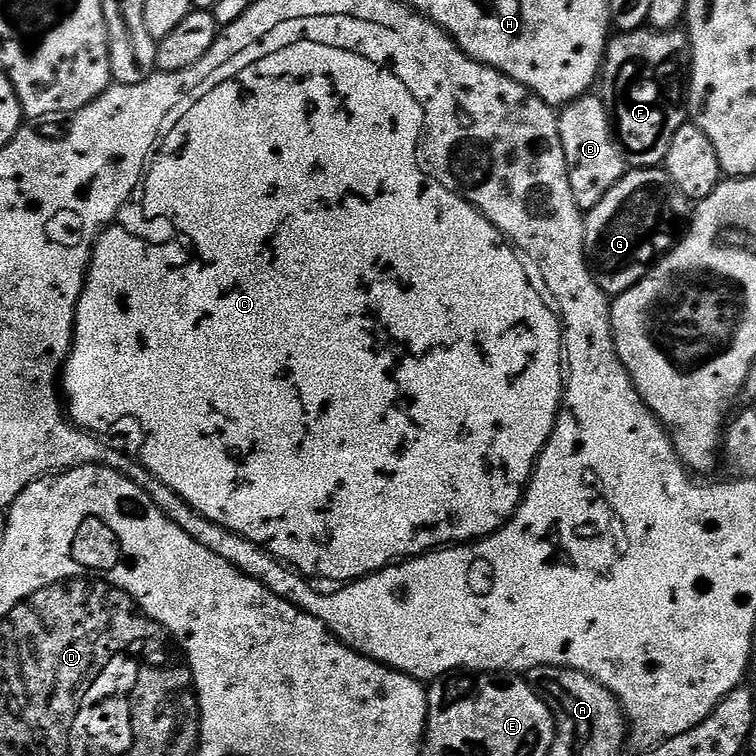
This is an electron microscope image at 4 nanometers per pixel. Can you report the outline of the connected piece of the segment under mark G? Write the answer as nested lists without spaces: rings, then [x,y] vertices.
[[[663,167],[634,168],[584,218],[584,256],[598,286],[609,298],[621,296],[642,282],[652,265],[680,239],[694,211]]]

